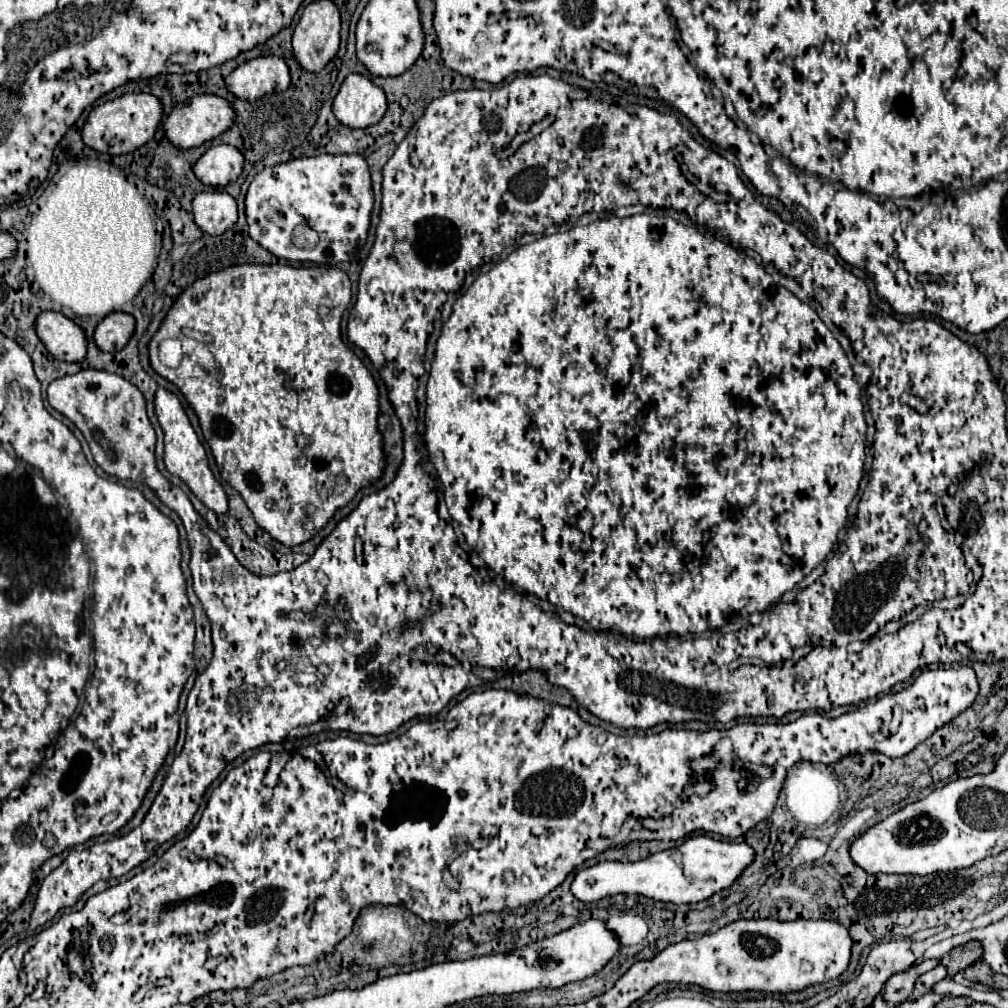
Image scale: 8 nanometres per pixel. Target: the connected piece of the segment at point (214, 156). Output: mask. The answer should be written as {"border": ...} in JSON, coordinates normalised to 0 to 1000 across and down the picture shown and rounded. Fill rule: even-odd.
{"border":[[[217,143],[207,147],[191,165],[193,175],[213,187],[221,187],[227,181],[233,181],[241,171],[241,153],[227,143]]]}

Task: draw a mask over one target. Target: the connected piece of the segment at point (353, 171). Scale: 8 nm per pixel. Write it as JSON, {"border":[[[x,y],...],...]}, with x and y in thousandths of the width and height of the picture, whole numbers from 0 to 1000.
{"border":[[[318,153],[309,157],[295,157],[283,163],[261,167],[247,185],[243,196],[243,212],[247,222],[247,234],[263,248],[277,256],[332,262],[342,260],[354,252],[362,242],[366,230],[366,216],[370,208],[370,185],[366,165],[356,153]]]}

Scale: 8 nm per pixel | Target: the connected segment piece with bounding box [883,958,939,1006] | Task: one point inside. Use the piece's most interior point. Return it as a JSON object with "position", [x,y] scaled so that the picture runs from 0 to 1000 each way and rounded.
{"position":[891,979]}

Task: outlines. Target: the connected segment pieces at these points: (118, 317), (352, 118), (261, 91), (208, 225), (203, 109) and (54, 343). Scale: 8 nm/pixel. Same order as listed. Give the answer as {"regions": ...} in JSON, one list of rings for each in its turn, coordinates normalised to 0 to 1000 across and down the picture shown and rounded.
{"regions":[[[[110,310],[98,319],[94,327],[94,339],[102,349],[116,349],[126,343],[132,329],[134,329],[134,315],[130,312]]],[[[346,73],[330,99],[334,119],[346,127],[370,125],[380,117],[382,109],[384,97],[380,87],[358,73]]],[[[257,56],[235,65],[225,77],[227,89],[245,101],[253,101],[263,93],[281,91],[289,83],[287,65],[277,56]]],[[[203,188],[191,198],[191,214],[203,232],[215,234],[233,224],[237,214],[235,200],[225,190]]],[[[211,93],[203,95],[193,95],[188,103],[176,103],[172,111],[162,119],[162,127],[166,137],[176,145],[176,147],[191,147],[199,145],[217,133],[221,133],[233,119],[233,109],[227,99]]],[[[43,310],[37,315],[37,331],[57,357],[82,359],[86,355],[88,337],[84,329],[64,312]]]]}

